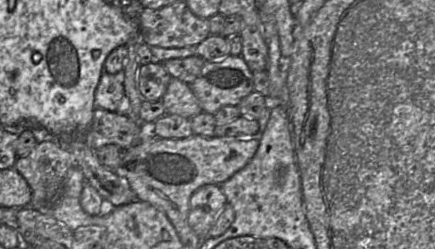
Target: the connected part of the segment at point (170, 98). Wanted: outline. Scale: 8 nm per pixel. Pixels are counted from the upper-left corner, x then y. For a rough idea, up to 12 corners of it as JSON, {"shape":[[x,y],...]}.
{"shape":[[173,77],[161,102],[166,114],[202,112],[190,85]]}

